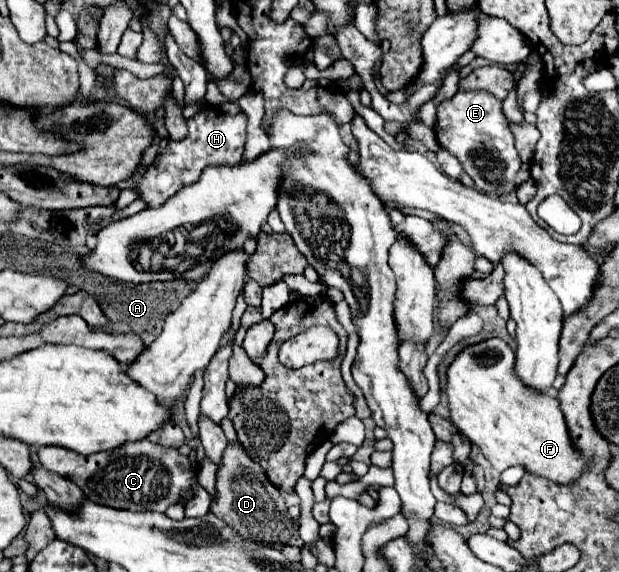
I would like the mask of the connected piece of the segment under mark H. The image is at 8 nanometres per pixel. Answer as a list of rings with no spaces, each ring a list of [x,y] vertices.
[[[202,108],[196,116],[188,120],[190,134],[174,142],[170,140],[166,150],[156,156],[154,164],[146,170],[144,178],[138,182],[136,188],[142,190],[142,200],[148,202],[150,208],[162,206],[168,198],[172,198],[180,188],[196,182],[202,176],[202,170],[210,164],[214,166],[234,166],[240,162],[244,152],[244,140],[246,140],[246,114],[224,114],[214,108]]]

